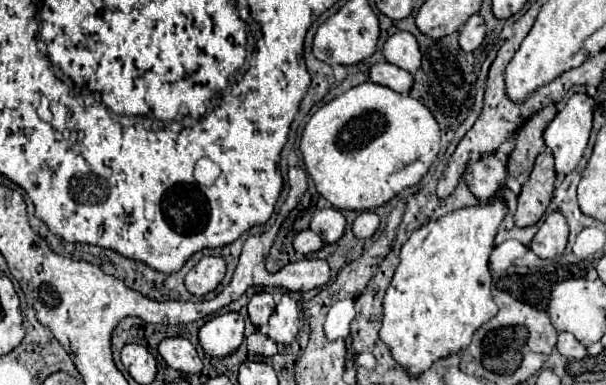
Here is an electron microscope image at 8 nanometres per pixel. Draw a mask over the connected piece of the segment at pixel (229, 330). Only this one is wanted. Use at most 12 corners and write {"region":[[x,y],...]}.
{"region":[[239,312],[213,316],[199,330],[205,354],[223,358],[243,342]]}

